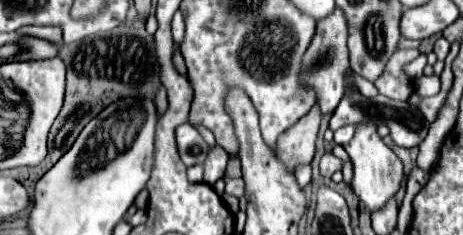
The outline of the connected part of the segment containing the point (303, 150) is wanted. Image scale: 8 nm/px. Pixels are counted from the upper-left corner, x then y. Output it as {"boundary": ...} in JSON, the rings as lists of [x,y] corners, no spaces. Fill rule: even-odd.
{"boundary":[[[312,107],[308,115],[304,115],[294,127],[290,127],[286,133],[278,137],[278,143],[274,147],[276,155],[288,165],[290,171],[298,163],[310,163],[314,157],[314,143],[320,127],[320,107]]]}

